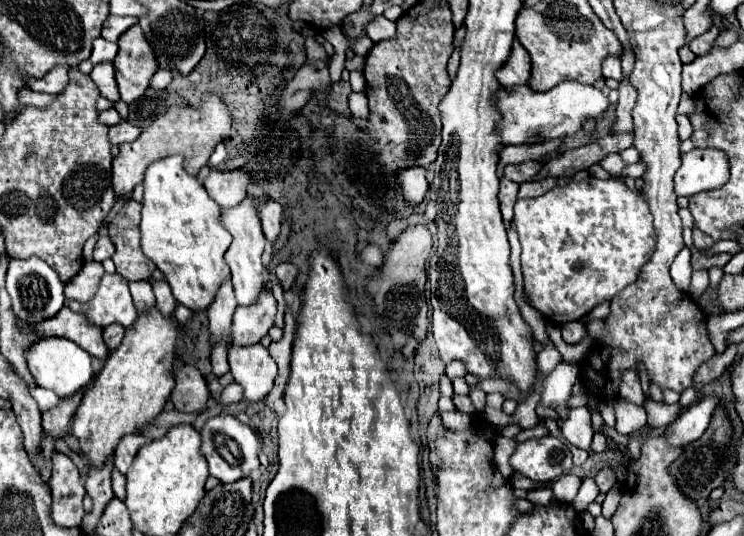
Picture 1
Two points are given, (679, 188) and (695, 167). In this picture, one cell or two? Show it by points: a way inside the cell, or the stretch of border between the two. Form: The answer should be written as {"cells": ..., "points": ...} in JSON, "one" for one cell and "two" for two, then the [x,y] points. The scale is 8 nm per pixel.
{"cells":"one","points":[[682,187]]}

